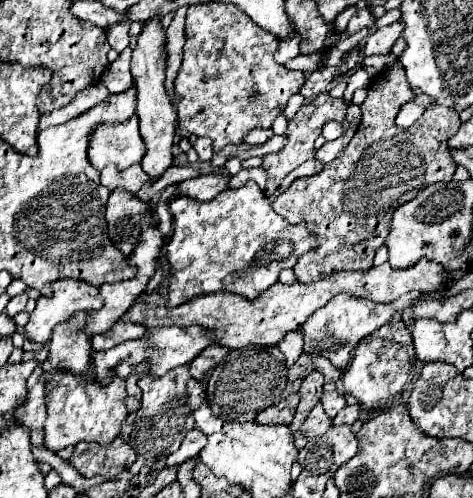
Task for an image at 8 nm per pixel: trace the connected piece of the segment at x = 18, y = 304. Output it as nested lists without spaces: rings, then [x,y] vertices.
[[[22,291],[20,295],[16,295],[16,297],[10,299],[10,303],[8,303],[8,307],[6,307],[6,313],[8,313],[10,317],[14,317],[14,315],[18,315],[20,311],[26,309],[26,303],[28,303],[28,293]]]

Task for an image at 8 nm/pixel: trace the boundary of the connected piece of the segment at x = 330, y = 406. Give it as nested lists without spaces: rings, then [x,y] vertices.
[[[332,391],[332,393],[326,393],[326,395],[322,397],[322,407],[324,407],[326,415],[328,415],[330,419],[334,419],[336,413],[338,413],[342,407],[346,407],[346,399],[344,399],[344,395],[342,395],[340,391]]]

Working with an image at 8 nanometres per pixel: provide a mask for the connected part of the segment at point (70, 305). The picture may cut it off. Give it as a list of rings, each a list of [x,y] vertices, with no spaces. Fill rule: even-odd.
[[[60,279],[52,285],[52,297],[40,297],[36,309],[30,313],[26,325],[26,337],[36,343],[46,343],[52,339],[52,329],[60,321],[68,321],[78,311],[96,311],[102,307],[98,287],[78,281]]]

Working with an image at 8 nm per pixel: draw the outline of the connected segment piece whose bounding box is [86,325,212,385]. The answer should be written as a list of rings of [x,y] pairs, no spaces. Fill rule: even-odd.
[[[192,325],[188,329],[180,329],[180,327],[148,329],[146,335],[140,337],[140,339],[126,341],[126,343],[120,343],[120,345],[108,349],[108,351],[94,353],[94,373],[88,375],[86,379],[92,379],[92,381],[96,381],[100,385],[108,385],[112,375],[118,375],[118,377],[126,379],[128,375],[136,373],[140,363],[148,363],[150,365],[148,373],[152,373],[154,377],[164,375],[174,367],[188,365],[208,345],[212,345],[212,337],[206,333],[206,329],[200,329],[198,325]]]

